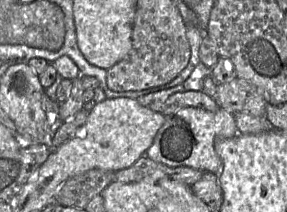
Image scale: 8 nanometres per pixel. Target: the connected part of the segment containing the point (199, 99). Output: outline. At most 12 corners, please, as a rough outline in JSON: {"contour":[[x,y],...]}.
{"contour":[[203,91],[177,92],[164,102],[140,105],[167,117],[186,107],[220,108]]}

